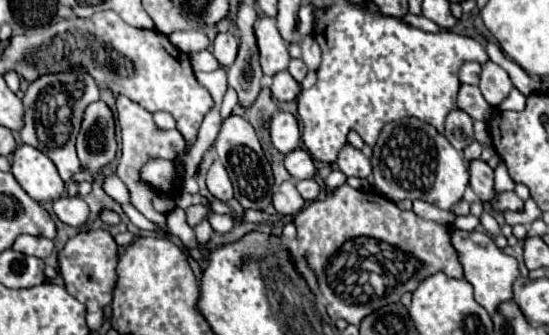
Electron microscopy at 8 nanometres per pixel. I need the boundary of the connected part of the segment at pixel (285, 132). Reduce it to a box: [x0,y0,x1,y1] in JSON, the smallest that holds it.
[269,111,301,155]

